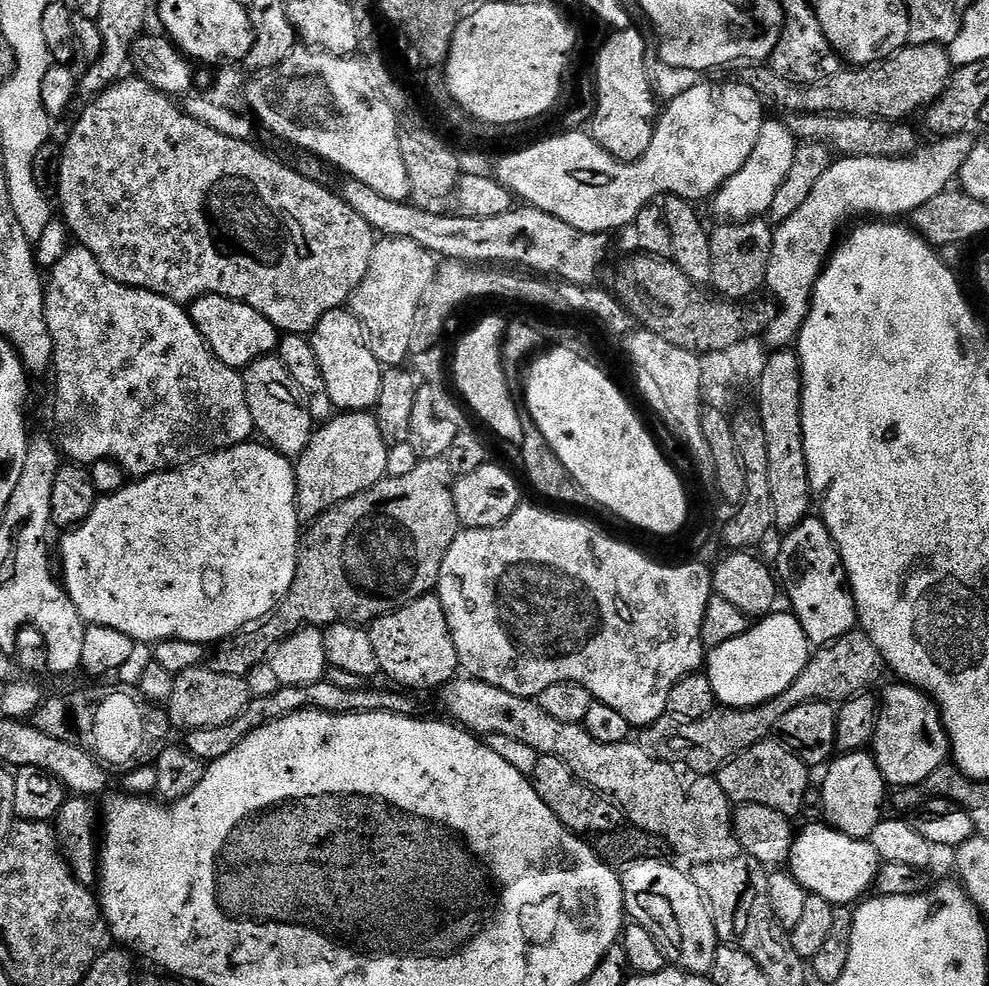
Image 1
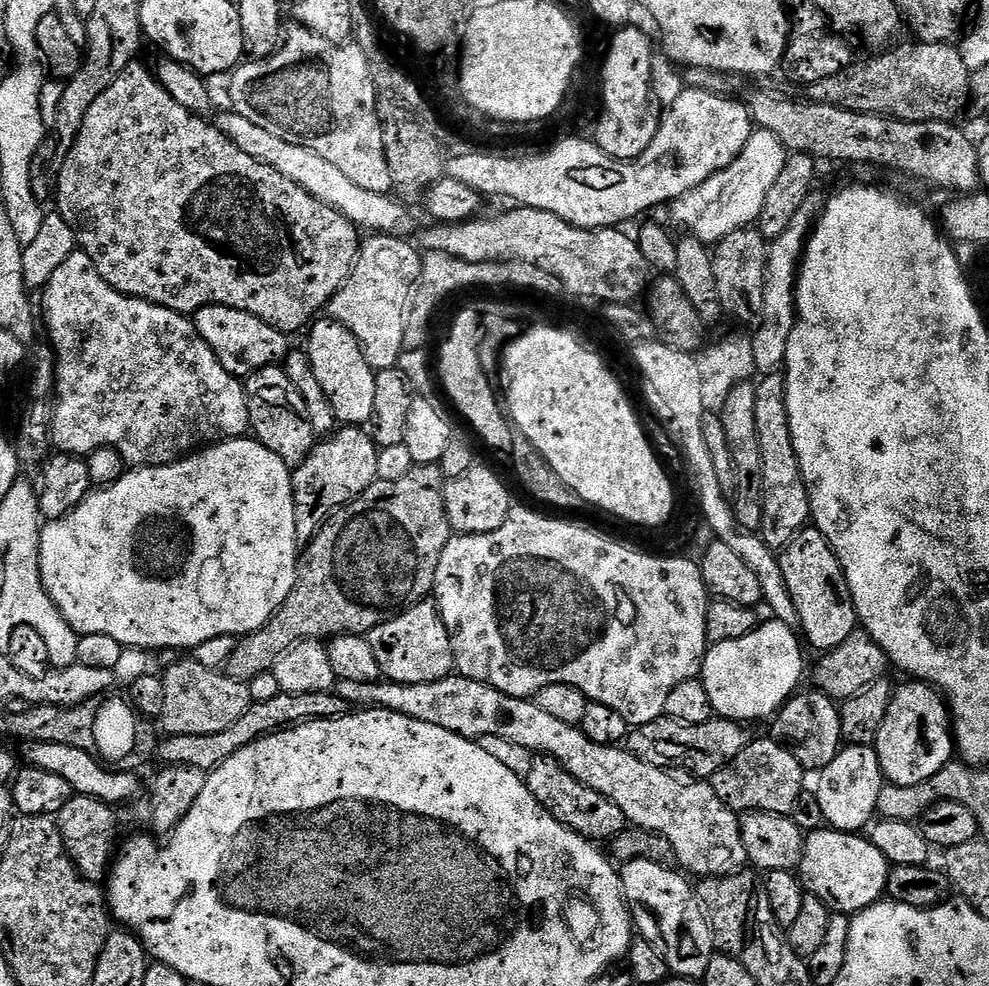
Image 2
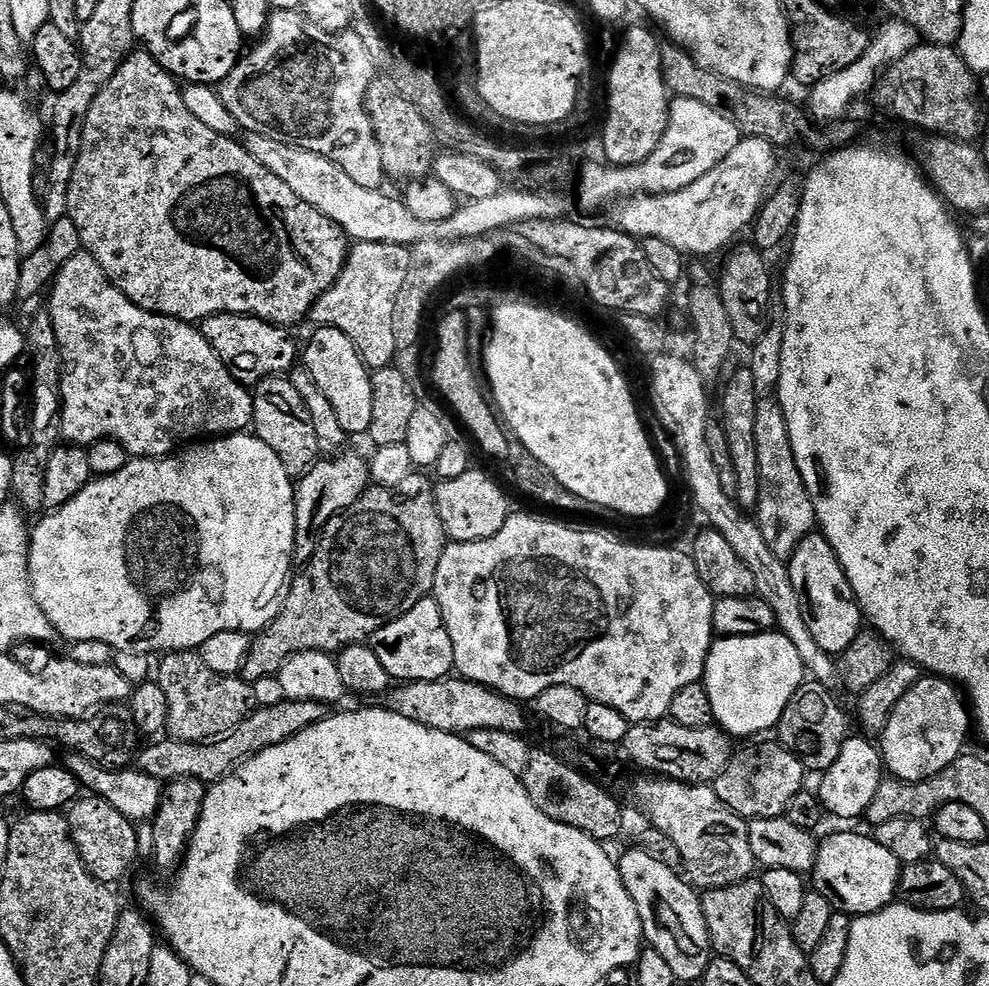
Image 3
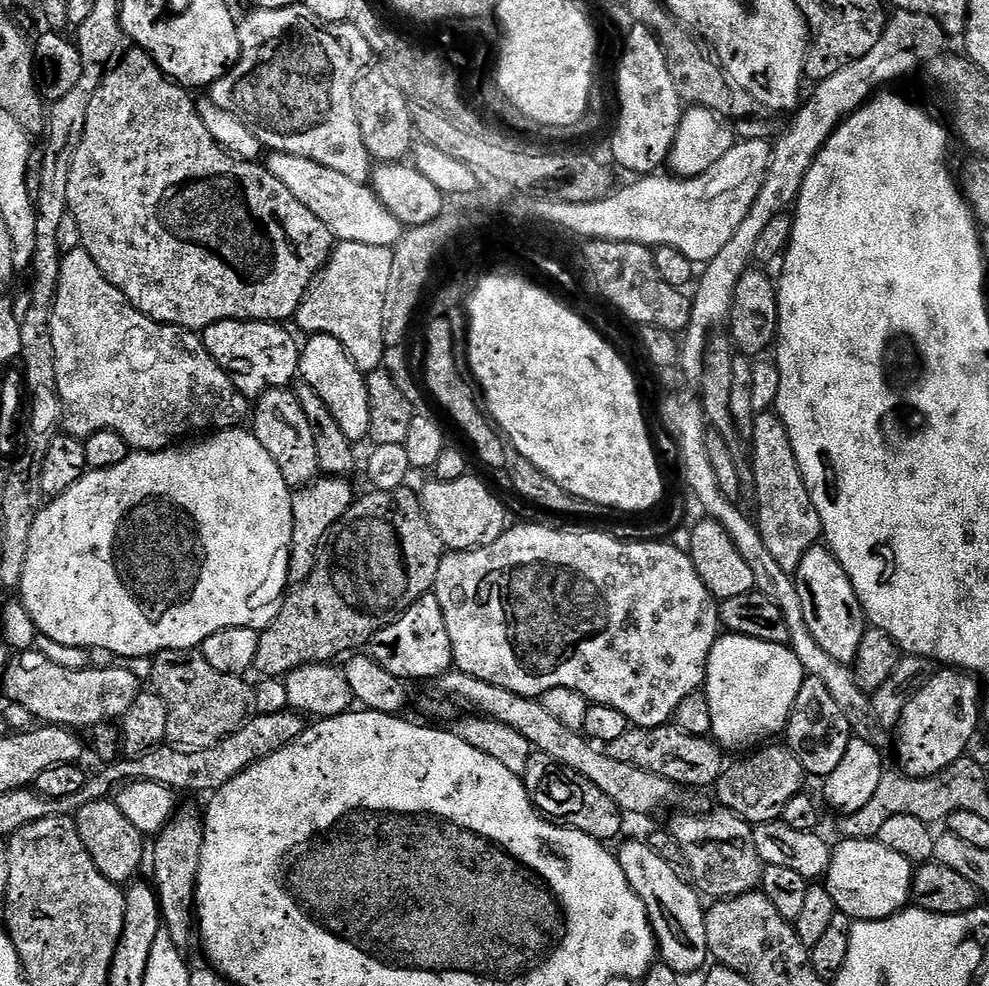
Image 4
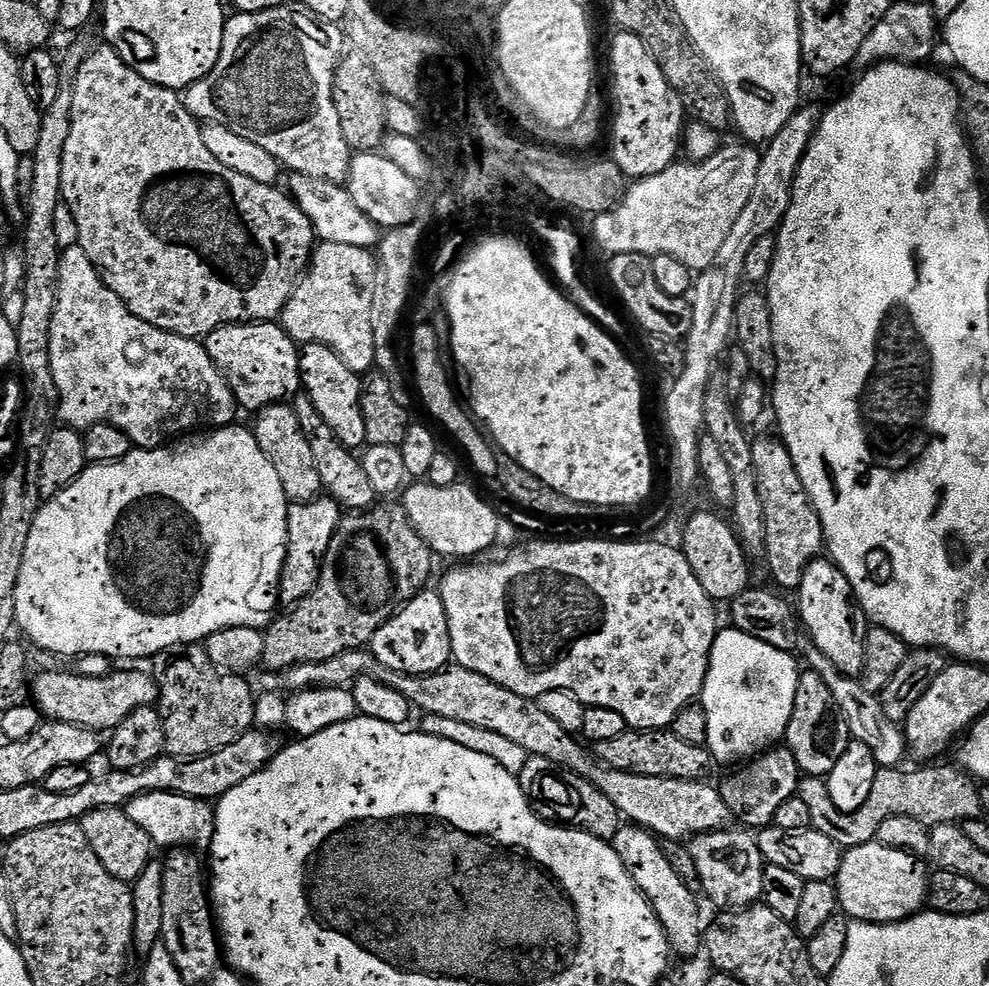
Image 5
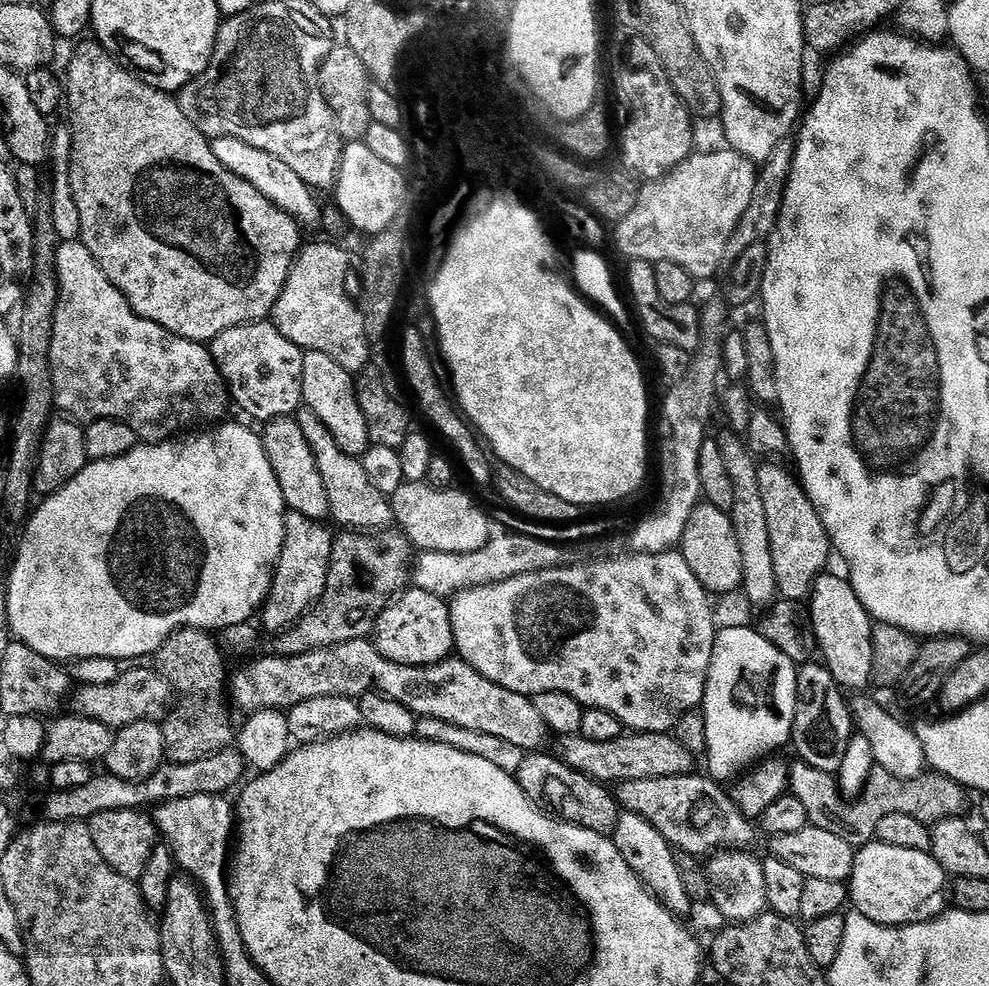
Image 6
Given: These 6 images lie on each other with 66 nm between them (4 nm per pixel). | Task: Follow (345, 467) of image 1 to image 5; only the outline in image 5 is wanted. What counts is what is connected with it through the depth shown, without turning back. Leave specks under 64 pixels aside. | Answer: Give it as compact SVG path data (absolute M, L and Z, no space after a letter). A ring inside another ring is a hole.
M331 498L309 500L307 504L289 503L288 506L288 545L286 558L280 575L278 600L281 605L291 606L302 602L320 577L320 567L328 553L330 542L342 519L342 509Z

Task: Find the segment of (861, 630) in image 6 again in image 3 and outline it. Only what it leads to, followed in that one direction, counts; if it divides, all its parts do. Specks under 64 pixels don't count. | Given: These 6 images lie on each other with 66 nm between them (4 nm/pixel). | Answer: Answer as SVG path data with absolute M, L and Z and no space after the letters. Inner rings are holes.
M822 534L802 538L792 559L787 561L787 566L792 583L804 601L804 610L808 617L810 634L814 634L814 642L818 642L821 650L833 658L847 652L862 630L862 613L854 590L830 542Z

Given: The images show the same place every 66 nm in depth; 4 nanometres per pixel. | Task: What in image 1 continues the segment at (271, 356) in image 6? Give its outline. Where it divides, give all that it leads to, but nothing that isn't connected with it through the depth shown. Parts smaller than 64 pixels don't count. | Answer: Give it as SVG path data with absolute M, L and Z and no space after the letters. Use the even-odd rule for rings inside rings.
M203 296L192 301L190 315L194 326L208 343L208 349L226 366L243 370L261 360L263 356L273 355L280 347L281 333L258 310L246 306L240 300L221 296Z

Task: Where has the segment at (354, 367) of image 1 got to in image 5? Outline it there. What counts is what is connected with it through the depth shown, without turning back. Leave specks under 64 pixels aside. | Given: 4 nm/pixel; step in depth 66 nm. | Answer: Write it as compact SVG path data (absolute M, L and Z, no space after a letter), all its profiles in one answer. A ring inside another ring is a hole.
M324 344L303 345L300 348L300 382L303 395L308 396L314 410L318 410L322 418L326 418L326 426L334 430L338 442L345 444L349 450L360 450L368 444L366 422L362 422L360 409L360 376L354 370L350 370L350 366L346 366L346 362L342 362L342 358L334 354L334 350L330 350Z

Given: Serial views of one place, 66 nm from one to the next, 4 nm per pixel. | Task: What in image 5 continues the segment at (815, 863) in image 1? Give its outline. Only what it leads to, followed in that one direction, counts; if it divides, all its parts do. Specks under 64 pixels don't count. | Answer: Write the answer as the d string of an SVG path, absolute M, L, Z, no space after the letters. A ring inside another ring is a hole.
M875 842L854 846L841 855L840 868L836 871L834 883L840 899L839 911L853 921L865 920L867 924L896 924L915 916L925 907L928 899L929 869L924 869L919 859L902 850L887 848Z

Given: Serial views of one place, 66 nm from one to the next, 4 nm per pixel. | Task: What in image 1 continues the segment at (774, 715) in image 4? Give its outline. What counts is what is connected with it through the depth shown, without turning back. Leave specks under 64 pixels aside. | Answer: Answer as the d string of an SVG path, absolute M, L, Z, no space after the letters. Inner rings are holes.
M780 611L757 619L746 634L707 653L706 674L723 707L756 708L770 702L781 696L808 665L810 645L798 618L791 611Z

